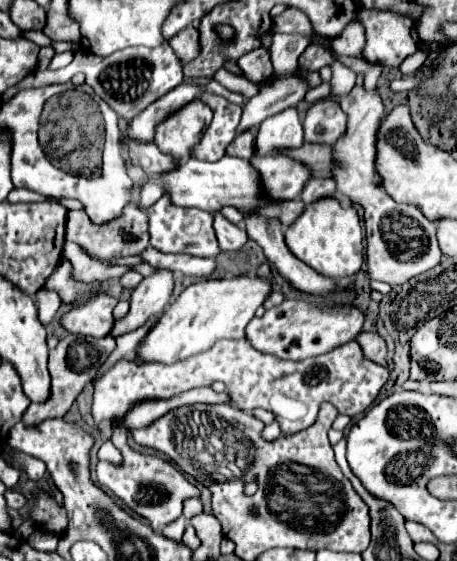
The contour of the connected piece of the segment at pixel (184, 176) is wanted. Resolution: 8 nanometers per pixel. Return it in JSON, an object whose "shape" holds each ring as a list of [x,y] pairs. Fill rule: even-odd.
{"shape":[[[225,154],[217,162],[201,162],[191,158],[187,164],[181,164],[173,172],[167,172],[157,180],[149,180],[141,188],[141,200],[139,200],[141,208],[149,208],[149,204],[153,204],[153,200],[159,200],[165,192],[173,196],[173,204],[177,206],[185,206],[185,208],[195,206],[209,212],[217,212],[223,206],[235,206],[239,212],[243,212],[243,216],[259,214],[263,218],[277,218],[283,226],[291,226],[305,210],[305,202],[301,198],[269,200],[263,194],[261,174],[257,168],[253,168],[251,160],[235,158],[229,154]]]}

